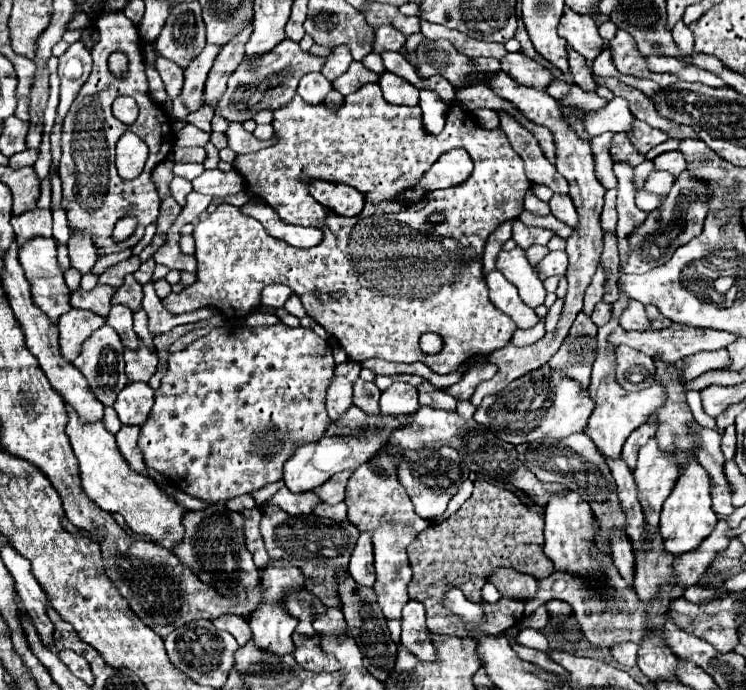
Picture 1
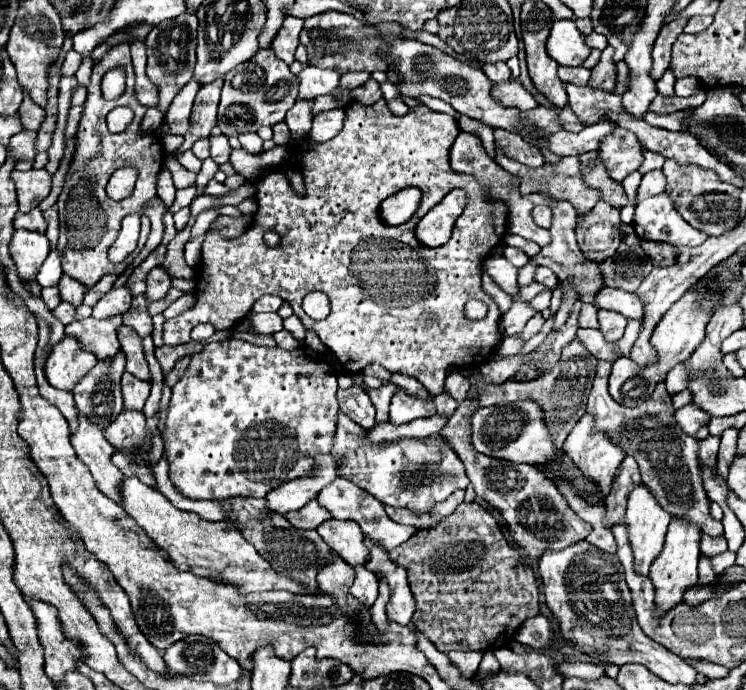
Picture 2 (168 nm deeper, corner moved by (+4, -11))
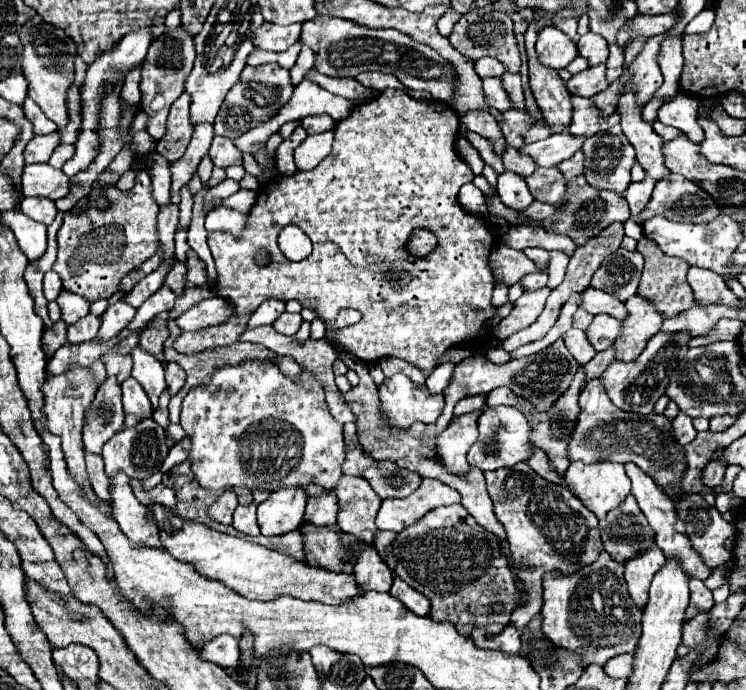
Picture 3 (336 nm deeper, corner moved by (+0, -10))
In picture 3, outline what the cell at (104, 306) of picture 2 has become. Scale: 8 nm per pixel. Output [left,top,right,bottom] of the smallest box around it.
[99,299,137,339]

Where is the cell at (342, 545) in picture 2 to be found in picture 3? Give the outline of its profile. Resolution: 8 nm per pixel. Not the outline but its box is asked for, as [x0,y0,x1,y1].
[355,541,393,591]

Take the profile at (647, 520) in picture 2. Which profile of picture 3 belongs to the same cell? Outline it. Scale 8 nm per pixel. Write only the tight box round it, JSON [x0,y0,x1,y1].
[625,541,665,607]

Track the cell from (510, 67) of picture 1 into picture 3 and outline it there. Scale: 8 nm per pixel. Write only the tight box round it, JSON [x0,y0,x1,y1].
[475,57,507,77]

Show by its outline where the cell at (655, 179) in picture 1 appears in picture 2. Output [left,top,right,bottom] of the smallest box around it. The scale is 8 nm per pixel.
[633,192,707,248]

